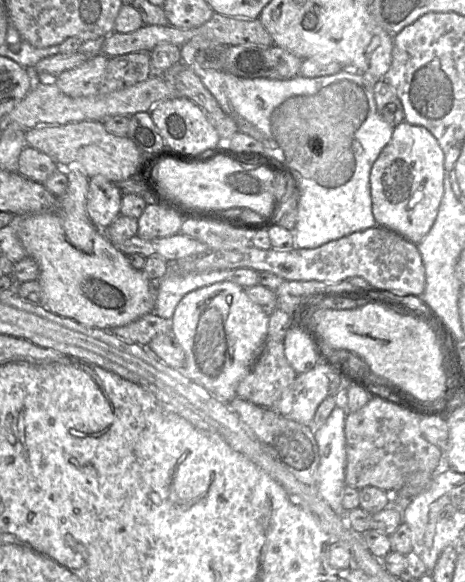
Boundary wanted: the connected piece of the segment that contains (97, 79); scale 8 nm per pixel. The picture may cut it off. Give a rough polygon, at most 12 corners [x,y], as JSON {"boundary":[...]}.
{"boundary":[[98,54],[59,74],[70,97],[97,94],[108,56]]}

